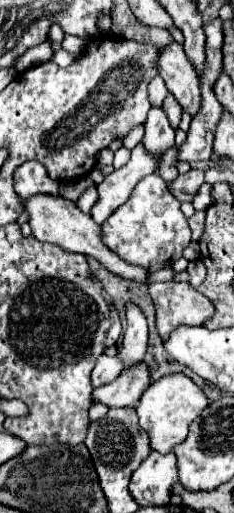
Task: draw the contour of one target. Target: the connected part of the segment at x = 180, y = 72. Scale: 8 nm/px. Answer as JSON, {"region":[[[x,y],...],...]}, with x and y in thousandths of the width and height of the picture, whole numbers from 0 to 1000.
{"region":[[[722,84],[679,96],[671,115],[679,146],[705,154],[714,173],[756,189],[774,209],[833,224],[859,205],[859,181],[850,181],[850,150],[833,131],[808,123],[782,88]]]}

